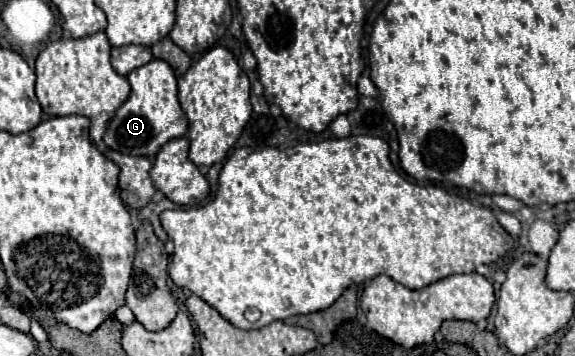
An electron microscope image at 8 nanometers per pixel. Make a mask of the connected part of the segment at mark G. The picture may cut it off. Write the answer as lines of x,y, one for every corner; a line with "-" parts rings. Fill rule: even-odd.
154,58
146,66
132,70
128,74
128,82
132,86
132,92
110,120
104,134
104,144
122,154
156,156
166,142
188,132
188,118
178,102
178,80
168,62

